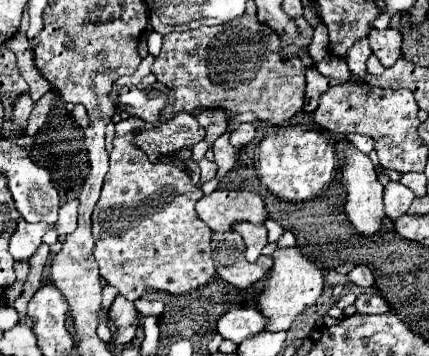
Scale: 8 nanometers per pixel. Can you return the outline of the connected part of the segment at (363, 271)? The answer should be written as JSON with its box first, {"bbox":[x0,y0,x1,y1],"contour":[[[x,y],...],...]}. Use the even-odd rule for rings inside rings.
{"bbox":[347,264,373,288],"contour":[[[359,264],[359,266],[355,266],[347,276],[349,276],[349,280],[351,280],[353,284],[357,284],[357,286],[363,286],[363,288],[373,286],[373,272],[371,272],[369,266]]]}

